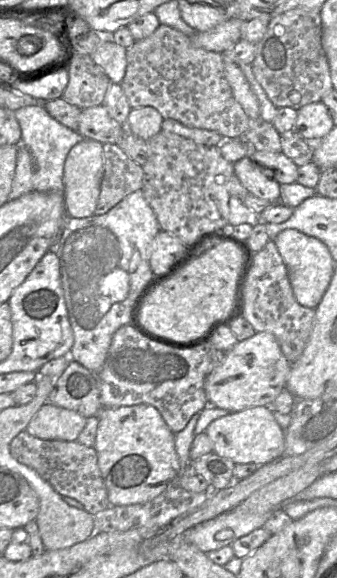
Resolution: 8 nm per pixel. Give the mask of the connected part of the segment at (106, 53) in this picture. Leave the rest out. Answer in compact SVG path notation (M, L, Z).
M105 40L90 57L104 70L112 83L121 83L127 66L126 48L112 40Z

